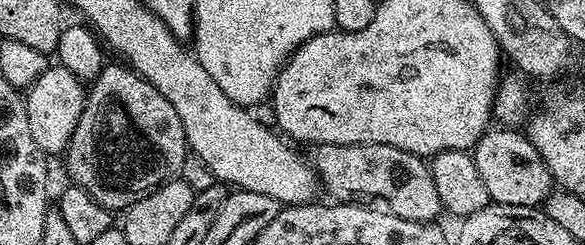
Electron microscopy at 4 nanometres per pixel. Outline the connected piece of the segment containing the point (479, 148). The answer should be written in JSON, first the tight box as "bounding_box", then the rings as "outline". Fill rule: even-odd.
{"bounding_box":[472,127,554,207],"outline":[[[492,127],[472,149],[474,163],[478,173],[488,187],[491,200],[495,203],[535,207],[543,204],[552,190],[554,180],[541,155],[534,149],[533,143],[525,134],[508,127]]]}

